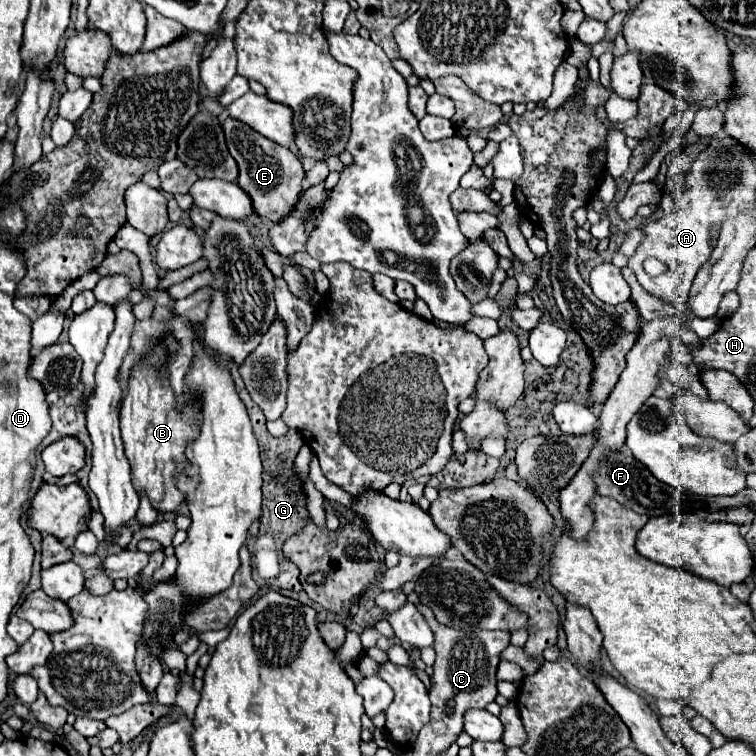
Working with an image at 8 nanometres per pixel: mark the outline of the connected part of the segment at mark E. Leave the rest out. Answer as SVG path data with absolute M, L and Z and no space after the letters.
M226 119L224 121L224 133L226 143L230 149L230 155L238 163L238 187L252 199L252 207L256 217L260 217L262 223L276 225L284 217L288 217L296 203L300 201L300 193L304 191L304 169L298 159L288 147L280 147L278 143L272 143L270 139L264 139L264 135L256 135L250 127L244 127L238 119Z

